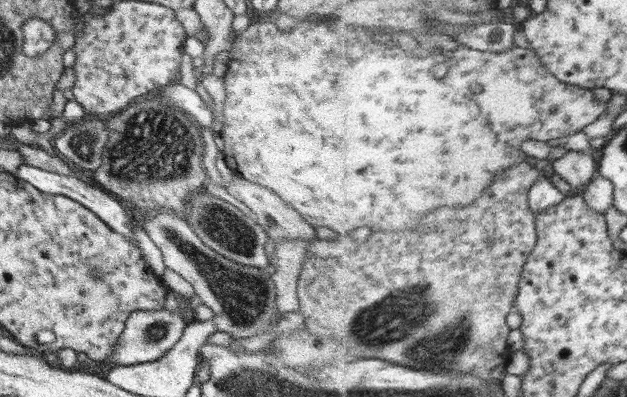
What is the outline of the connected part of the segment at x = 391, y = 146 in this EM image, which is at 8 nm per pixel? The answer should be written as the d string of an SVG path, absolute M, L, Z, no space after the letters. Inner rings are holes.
M319 19L307 21L304 26L296 28L316 28L316 31L310 31L310 56L306 56L302 66L298 64L298 60L260 60L260 56L254 56L254 52L258 52L258 50L252 48L252 46L258 46L258 42L260 42L260 40L254 40L254 38L260 38L260 36L254 36L254 26L258 26L258 24L250 23L246 30L237 35L232 50L227 55L227 71L223 77L226 98L224 108L222 108L222 116L224 116L222 138L224 138L225 156L228 156L226 164L236 174L242 174L246 180L258 182L258 184L274 190L282 200L286 200L290 206L294 206L312 226L326 226L326 231L328 228L332 228L333 232L348 232L350 234L352 230L356 230L360 226L396 230L396 228L406 228L412 220L422 218L424 212L430 212L434 208L450 206L450 204L452 206L471 205L494 182L497 174L515 164L526 162L528 154L523 149L523 144L526 141L548 141L580 133L590 124L594 124L609 107L609 101L603 102L594 98L592 89L558 81L559 76L556 76L543 63L538 52L532 50L531 46L515 46L508 52L490 52L460 46L453 51L454 56L447 60L449 64L448 76L444 80L440 80L440 78L436 78L436 63L440 56L435 52L428 55L432 56L432 60L422 60L422 58L408 56L405 48L392 50L392 48L378 46L378 48L370 48L370 52L366 52L364 56L358 56L354 50L352 54L324 54L324 58L320 58L320 31L318 28L322 32L326 32L326 23ZM440 82L446 82L446 88L450 88L452 100L432 100L432 88L436 88L436 84L440 84Z

